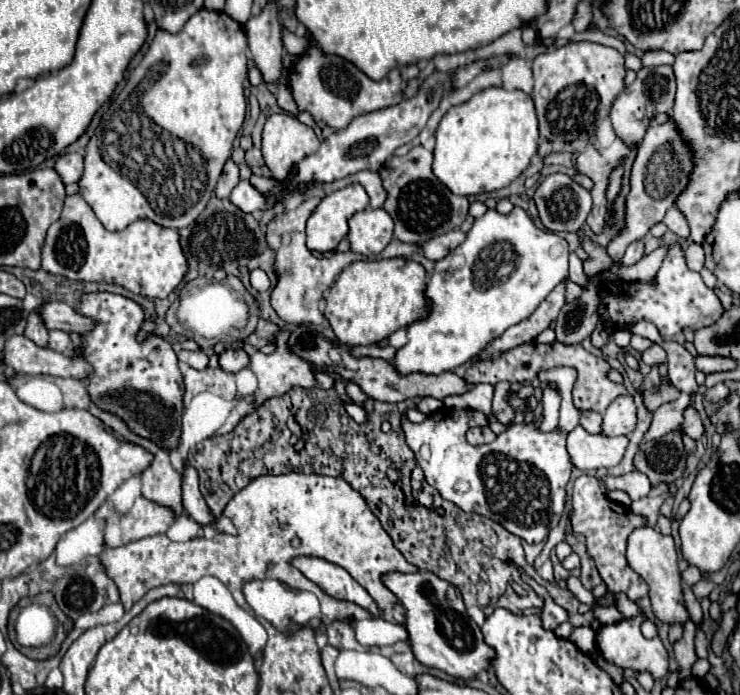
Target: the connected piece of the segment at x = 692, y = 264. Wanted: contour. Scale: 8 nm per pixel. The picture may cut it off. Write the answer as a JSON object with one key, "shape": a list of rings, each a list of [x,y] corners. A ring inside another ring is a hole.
{"shape":[[[689,243],[685,247],[685,261],[691,271],[701,271],[703,259],[705,259],[705,255],[703,255],[703,247],[699,243]]]}

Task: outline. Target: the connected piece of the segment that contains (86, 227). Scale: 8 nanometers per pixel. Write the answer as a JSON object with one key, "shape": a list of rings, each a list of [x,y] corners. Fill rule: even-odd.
{"shape":[[[79,193],[65,199],[61,219],[49,227],[41,267],[51,275],[73,281],[115,283],[131,293],[159,299],[165,299],[187,273],[187,261],[175,229],[163,229],[147,219],[139,219],[119,233],[109,233]]]}

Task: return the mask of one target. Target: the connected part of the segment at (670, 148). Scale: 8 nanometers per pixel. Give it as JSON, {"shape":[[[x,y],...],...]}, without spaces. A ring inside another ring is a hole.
{"shape":[[[667,117],[665,123],[653,125],[647,129],[645,139],[637,151],[637,159],[631,171],[631,191],[627,195],[627,225],[625,229],[611,241],[607,253],[619,261],[629,243],[641,241],[653,225],[661,223],[665,213],[675,205],[677,195],[685,191],[689,185],[689,175],[693,173],[693,149],[685,143],[681,131],[673,123],[673,117]]]}

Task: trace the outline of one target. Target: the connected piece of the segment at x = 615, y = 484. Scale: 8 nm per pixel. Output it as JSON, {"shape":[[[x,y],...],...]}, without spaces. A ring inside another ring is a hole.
{"shape":[[[631,471],[631,473],[625,473],[625,475],[619,475],[619,477],[613,477],[613,475],[603,475],[599,477],[599,483],[607,489],[607,491],[625,491],[631,501],[637,501],[641,497],[647,497],[649,491],[651,491],[651,483],[645,475],[641,475],[641,471]]]}

